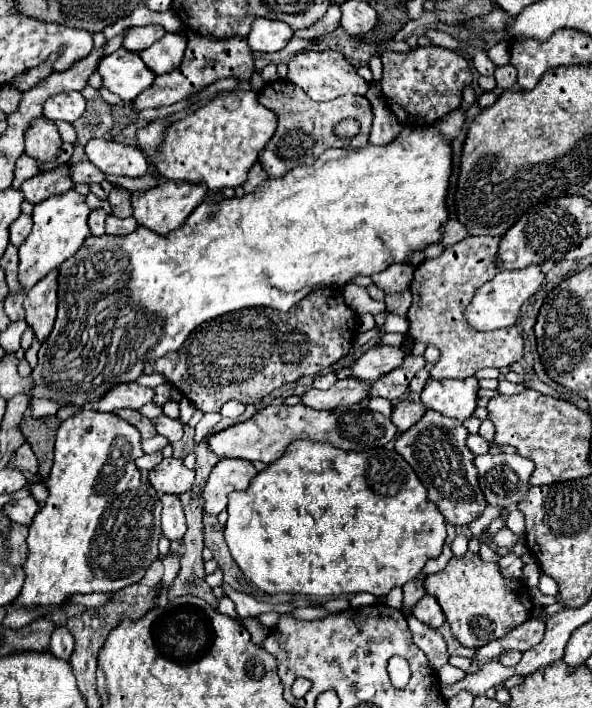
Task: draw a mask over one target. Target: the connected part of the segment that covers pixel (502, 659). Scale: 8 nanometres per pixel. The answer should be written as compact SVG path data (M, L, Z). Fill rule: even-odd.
M504 650L498 656L498 662L504 664L504 666L514 666L514 664L520 662L520 658L522 658L522 652L518 652L518 650Z

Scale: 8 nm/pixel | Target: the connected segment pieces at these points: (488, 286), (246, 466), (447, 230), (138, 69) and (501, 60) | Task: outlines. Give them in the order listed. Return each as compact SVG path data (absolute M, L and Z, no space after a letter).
M526 266L524 270L502 270L490 282L486 282L484 286L478 288L472 302L468 304L468 310L464 312L466 322L474 330L482 330L482 332L514 326L516 320L520 318L522 304L528 302L530 296L536 294L536 290L540 288L542 282L544 282L544 274L542 274L540 266Z
M220 460L206 486L204 486L204 510L208 514L218 516L226 504L228 504L228 494L232 490L244 490L248 488L250 480L258 474L258 470L252 466L248 460Z
M449 219L443 226L440 244L442 246L450 246L450 244L456 244L456 242L464 240L466 236L468 236L468 232L464 230L464 226L460 226L458 220Z
M124 48L104 56L98 64L98 72L102 76L104 88L122 100L134 100L156 78L156 74L144 66L136 52Z
M498 42L496 46L492 46L488 50L488 58L494 62L494 66L502 66L510 62L510 52L508 52L508 44L506 42Z

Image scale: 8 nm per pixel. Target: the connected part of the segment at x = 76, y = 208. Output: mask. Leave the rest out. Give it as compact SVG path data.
M68 190L66 194L60 194L60 196L46 198L44 202L34 206L32 232L22 242L20 252L18 252L20 254L20 268L18 268L20 294L8 294L4 298L4 310L6 310L6 316L10 320L22 320L26 316L24 314L24 298L28 296L30 288L36 282L40 282L48 272L56 270L66 258L72 258L72 254L76 254L80 250L84 240L88 236L92 236L88 222L86 222L88 214L90 214L90 208L86 206L84 196L76 194L74 190Z

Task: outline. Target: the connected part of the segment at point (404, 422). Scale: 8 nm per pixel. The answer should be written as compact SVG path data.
M400 400L392 408L392 422L398 428L398 434L404 434L404 430L410 430L424 414L426 414L426 408L420 402Z

